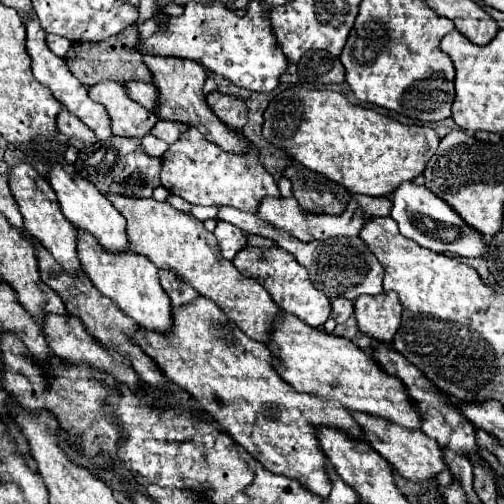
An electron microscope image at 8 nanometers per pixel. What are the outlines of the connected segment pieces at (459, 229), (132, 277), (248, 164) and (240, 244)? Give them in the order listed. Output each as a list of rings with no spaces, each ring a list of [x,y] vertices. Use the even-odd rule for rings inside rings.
[[[414,182],[402,184],[392,194],[392,204],[394,206],[392,206],[390,216],[400,226],[400,232],[422,248],[428,248],[428,250],[434,250],[440,254],[450,252],[450,254],[464,256],[464,258],[480,258],[488,248],[484,236],[478,230],[474,230],[472,226],[468,226],[452,206],[448,206],[442,198],[432,194],[426,186],[418,186]]]
[[[78,230],[78,244],[80,244],[78,252],[82,258],[84,272],[104,296],[108,296],[126,316],[136,320],[146,330],[154,330],[160,334],[168,334],[172,330],[174,326],[172,304],[168,294],[162,290],[158,282],[158,268],[152,266],[148,258],[142,258],[136,252],[126,252],[122,256],[106,254],[106,250],[96,246],[90,234],[82,234],[80,230]]]
[[[188,126],[180,138],[164,152],[160,180],[168,192],[202,206],[226,204],[242,212],[256,212],[262,198],[280,198],[278,182],[262,166],[260,150],[256,144],[250,144],[244,152],[226,152],[214,142],[208,142],[206,136],[194,126]]]
[[[218,220],[218,226],[214,230],[214,236],[216,236],[218,246],[220,246],[220,252],[222,252],[222,256],[226,260],[232,260],[236,256],[236,252],[240,252],[242,248],[248,246],[246,232],[240,230],[238,226],[228,224],[228,222],[222,222],[222,220]]]

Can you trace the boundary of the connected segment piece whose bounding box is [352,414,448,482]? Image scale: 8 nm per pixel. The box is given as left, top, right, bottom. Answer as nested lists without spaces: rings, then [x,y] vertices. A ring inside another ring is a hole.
[[[352,414],[352,416],[362,426],[370,446],[378,454],[382,454],[382,458],[386,458],[402,478],[410,482],[426,482],[430,478],[436,478],[442,470],[448,470],[442,448],[432,438],[426,438],[426,434],[414,434],[414,430],[402,430],[402,426],[390,426],[390,422],[368,414]]]

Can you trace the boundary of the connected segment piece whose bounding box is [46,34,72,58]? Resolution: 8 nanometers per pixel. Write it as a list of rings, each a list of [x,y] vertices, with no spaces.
[[[48,34],[46,36],[46,42],[48,42],[48,46],[50,46],[50,50],[52,52],[56,52],[58,56],[66,56],[66,52],[68,52],[68,48],[72,46],[72,42],[70,40],[66,40],[66,38],[60,38],[60,36],[52,36],[52,34]]]

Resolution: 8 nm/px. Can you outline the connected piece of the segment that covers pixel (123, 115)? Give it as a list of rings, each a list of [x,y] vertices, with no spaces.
[[[106,80],[94,84],[88,90],[88,96],[108,110],[108,116],[112,118],[112,132],[116,136],[144,138],[158,122],[158,116],[132,100],[120,82]]]

